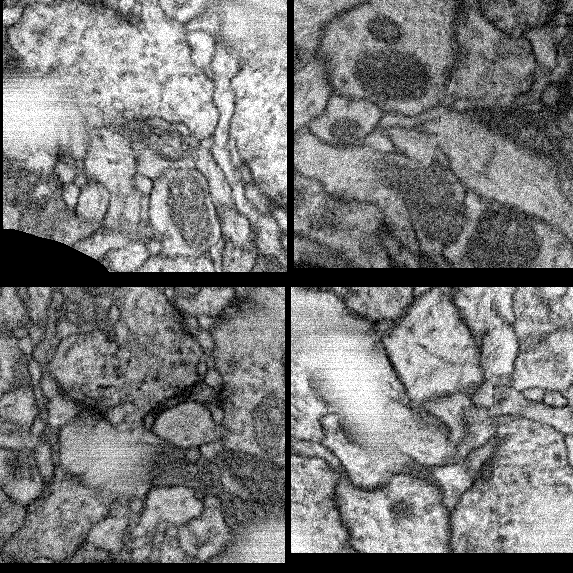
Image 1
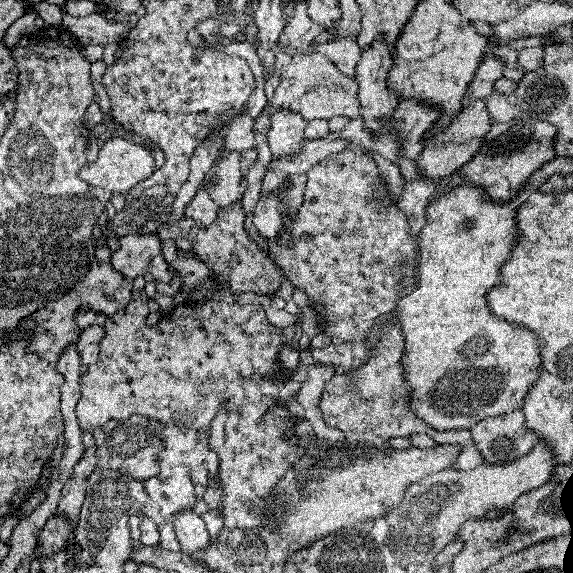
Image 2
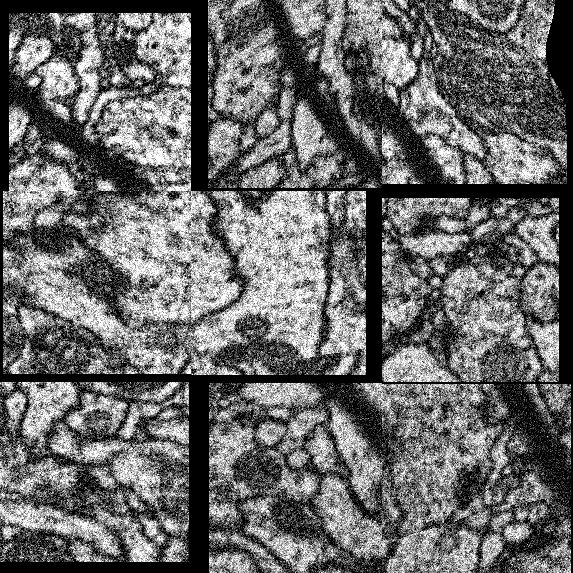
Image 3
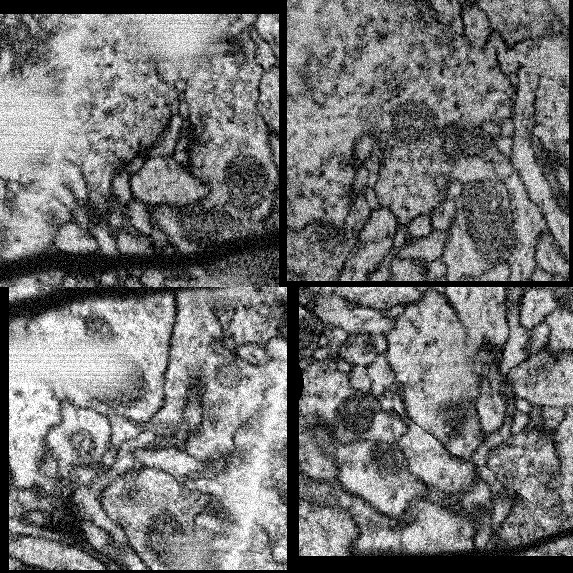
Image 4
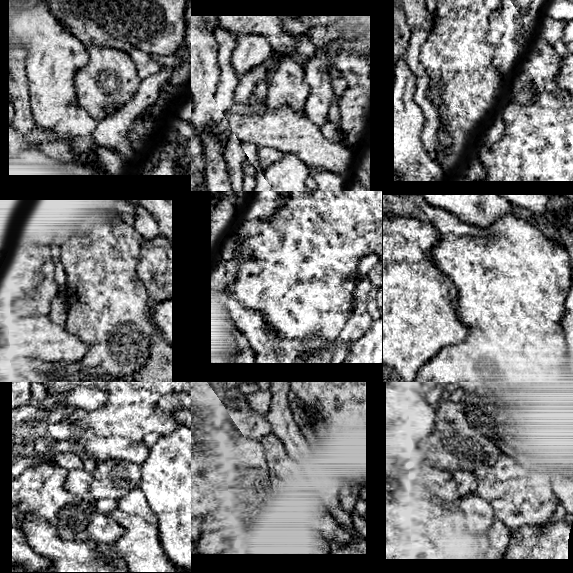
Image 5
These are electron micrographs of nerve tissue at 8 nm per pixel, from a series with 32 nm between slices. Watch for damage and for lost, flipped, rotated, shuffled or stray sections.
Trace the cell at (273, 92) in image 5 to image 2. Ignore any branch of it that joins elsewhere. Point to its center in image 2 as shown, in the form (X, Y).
(295, 39)

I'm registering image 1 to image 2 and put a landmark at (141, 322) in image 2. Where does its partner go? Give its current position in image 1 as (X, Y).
(149, 28)

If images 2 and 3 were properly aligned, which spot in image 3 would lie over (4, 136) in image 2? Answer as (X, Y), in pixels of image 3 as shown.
(534, 346)

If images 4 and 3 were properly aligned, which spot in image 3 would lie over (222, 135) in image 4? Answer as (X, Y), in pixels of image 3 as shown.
(480, 331)

